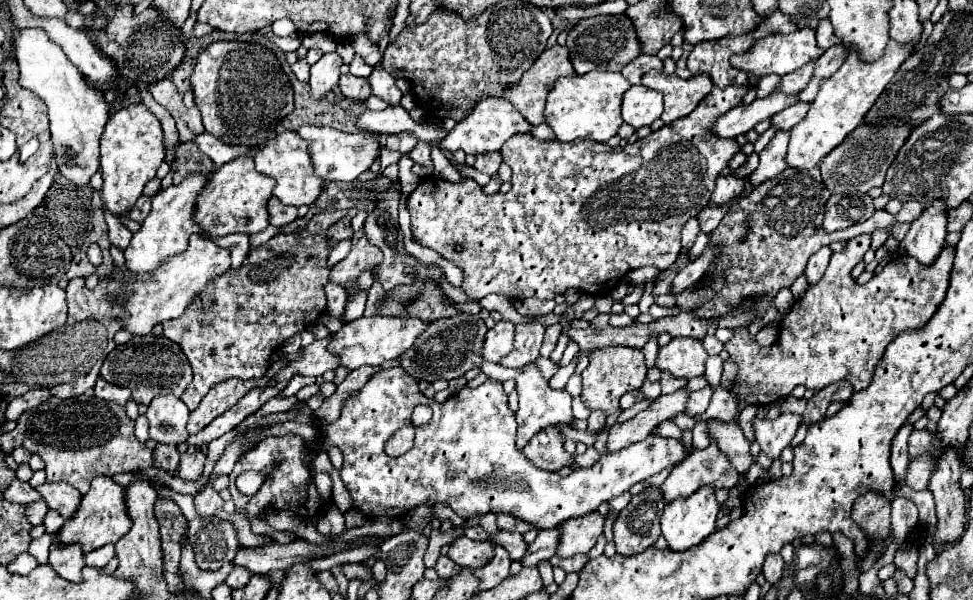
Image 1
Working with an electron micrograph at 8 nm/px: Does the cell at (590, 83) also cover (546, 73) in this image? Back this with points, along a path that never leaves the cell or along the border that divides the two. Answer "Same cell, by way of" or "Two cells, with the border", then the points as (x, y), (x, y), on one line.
Two cells, with the border (545, 122), (544, 111), (547, 96), (548, 93), (555, 87), (555, 82), (558, 82), (559, 78), (573, 77), (575, 75)

